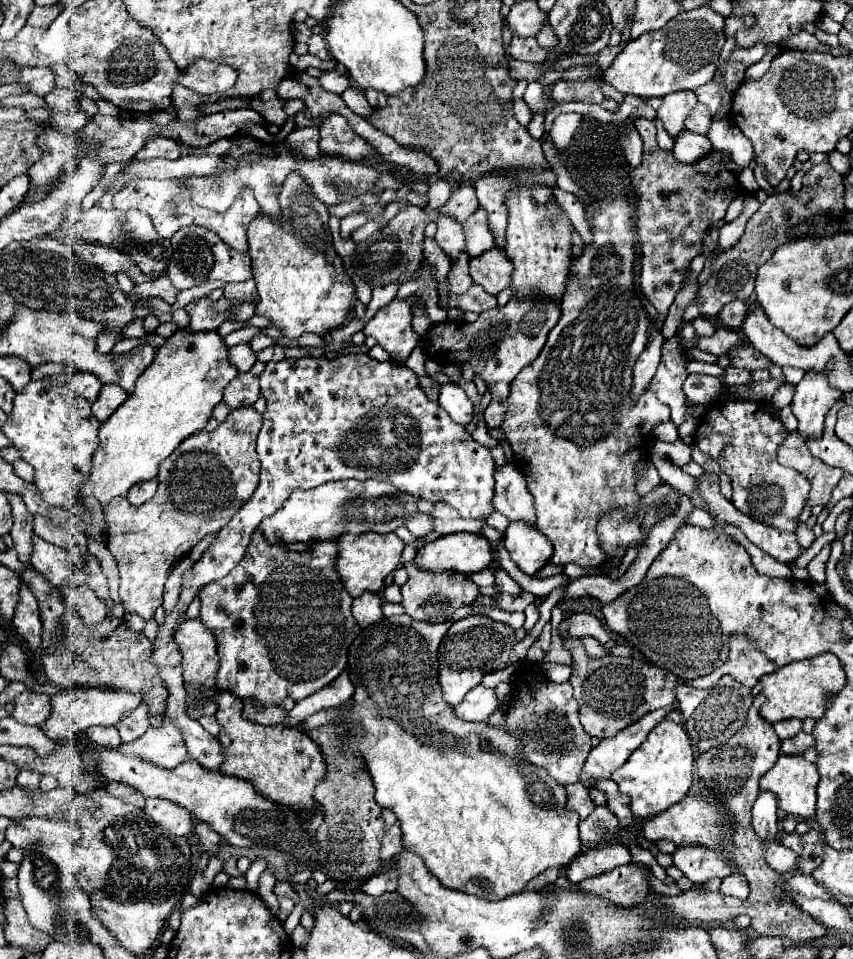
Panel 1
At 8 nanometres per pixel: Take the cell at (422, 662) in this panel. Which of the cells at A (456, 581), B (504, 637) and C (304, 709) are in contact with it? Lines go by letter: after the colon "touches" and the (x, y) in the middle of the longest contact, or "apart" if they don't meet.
A: touches (423, 620)
B: touches (438, 669)
C: touches (353, 692)

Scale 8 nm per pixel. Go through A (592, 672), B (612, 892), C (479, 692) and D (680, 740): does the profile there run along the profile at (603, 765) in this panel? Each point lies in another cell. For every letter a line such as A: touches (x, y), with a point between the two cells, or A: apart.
A: touches (637, 720)
B: apart
C: apart
D: touches (636, 747)

